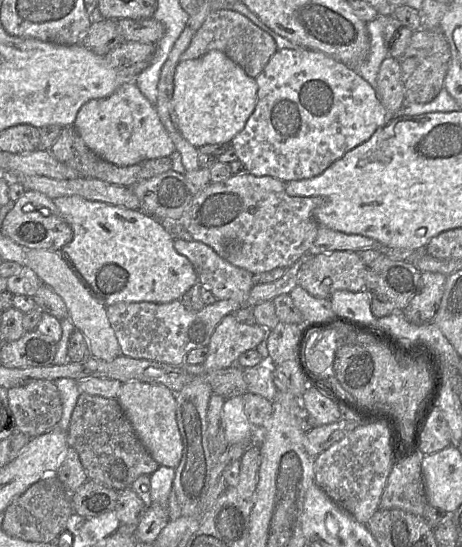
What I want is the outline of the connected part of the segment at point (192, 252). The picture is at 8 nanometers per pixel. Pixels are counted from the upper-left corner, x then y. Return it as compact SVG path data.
M176 238L174 239L174 247L191 261L197 273L198 282L211 290L217 300L232 299L240 303L241 308L250 307L247 306L247 298L255 285L251 272L230 264L221 258L213 248L201 241Z

